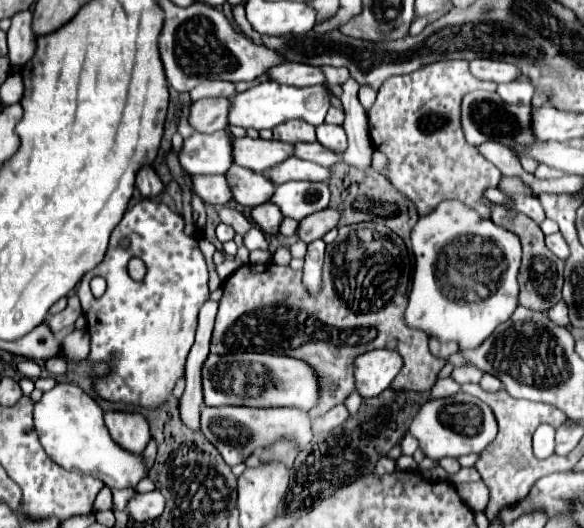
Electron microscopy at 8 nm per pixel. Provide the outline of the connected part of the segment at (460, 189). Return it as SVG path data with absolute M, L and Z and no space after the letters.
M437 61L419 67L417 71L401 77L389 77L383 87L377 93L377 101L367 111L369 119L369 135L371 141L379 151L383 151L389 159L389 179L393 187L403 193L409 201L413 201L419 215L429 213L447 199L459 199L465 205L475 207L475 211L481 217L489 217L489 209L479 203L483 197L483 191L487 187L497 187L501 171L489 163L483 155L479 155L477 147L467 145L461 129L459 129L459 105L465 93L469 91L495 91L495 83L491 81L479 81L477 77L471 77L471 71L467 69L467 61Z

